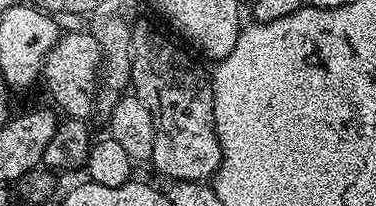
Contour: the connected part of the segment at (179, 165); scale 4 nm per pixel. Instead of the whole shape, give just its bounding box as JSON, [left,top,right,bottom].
[131,19,224,182]

